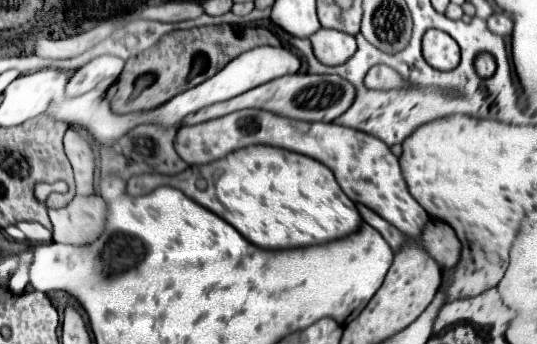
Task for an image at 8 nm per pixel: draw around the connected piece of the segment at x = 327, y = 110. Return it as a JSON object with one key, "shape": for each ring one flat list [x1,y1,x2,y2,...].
{"shape":[[290,74,290,76,270,80,262,86,256,86,254,90,248,90,248,92,234,96,226,102,218,102,214,106,208,106,206,110,200,110,198,114,190,114,190,118,186,118,186,124,200,124,206,120,226,116,226,114,236,112,236,110,244,110,244,108,262,108,262,110,268,110,268,112,274,112,278,116,286,116,292,120,334,122,338,116,342,116,350,108,350,102,354,102,354,98,356,98,356,88,340,76]]}

